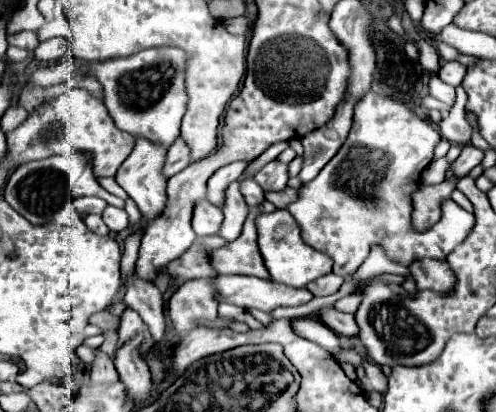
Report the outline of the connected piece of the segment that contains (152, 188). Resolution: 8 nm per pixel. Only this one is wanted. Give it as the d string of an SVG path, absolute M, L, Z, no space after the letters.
M138 137L132 153L128 155L128 159L120 165L120 169L116 173L116 183L134 199L134 203L138 205L146 223L150 223L158 215L162 215L162 211L166 207L166 177L160 173L162 165L164 165L164 157L166 157L166 149L158 147L152 141Z

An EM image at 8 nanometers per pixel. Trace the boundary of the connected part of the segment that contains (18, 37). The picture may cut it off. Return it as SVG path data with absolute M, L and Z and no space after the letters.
M20 31L16 35L8 35L6 39L8 39L10 45L22 47L22 49L28 49L28 51L34 51L36 45L38 45L38 39L36 39L34 31Z

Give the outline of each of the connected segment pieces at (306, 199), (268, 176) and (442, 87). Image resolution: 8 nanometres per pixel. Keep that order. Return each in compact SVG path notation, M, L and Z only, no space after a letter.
M372 91L364 95L364 99L354 109L352 129L340 151L322 167L316 179L300 187L298 199L286 207L300 225L302 239L334 261L332 273L340 277L352 277L354 271L366 261L374 245L380 245L388 259L408 267L418 259L444 261L448 253L466 239L466 235L474 227L474 215L464 211L452 199L442 201L442 215L436 225L426 231L416 231L412 227L412 193L418 191L418 175L434 159L434 147L438 145L438 141L440 133L430 123L420 119L414 111L410 111L404 103L394 101L392 97L380 97Z
M274 159L270 163L266 163L266 167L262 167L256 175L254 181L264 189L264 191L280 191L286 187L288 181L288 173L286 173L288 165Z
M436 75L430 79L430 95L432 95L434 99L438 99L438 101L446 103L448 107L452 107L452 105L454 105L454 101L456 101L454 87L450 87L450 85L442 83Z

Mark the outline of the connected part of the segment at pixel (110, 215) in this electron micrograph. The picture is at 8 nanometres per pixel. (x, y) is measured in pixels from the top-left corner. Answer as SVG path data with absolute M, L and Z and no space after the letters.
M106 207L106 211L102 213L102 219L104 223L108 225L110 231L124 231L128 227L128 215L124 209L118 209L118 207Z

